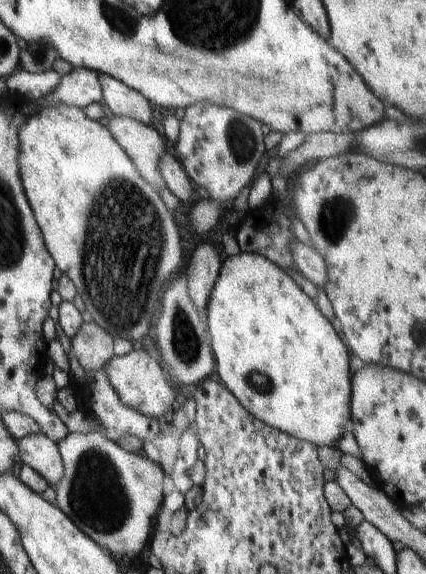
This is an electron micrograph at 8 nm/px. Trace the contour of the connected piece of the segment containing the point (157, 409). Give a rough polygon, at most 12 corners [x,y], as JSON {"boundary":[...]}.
{"boundary":[[144,349],[105,367],[123,404],[155,417],[176,408],[167,373]]}

